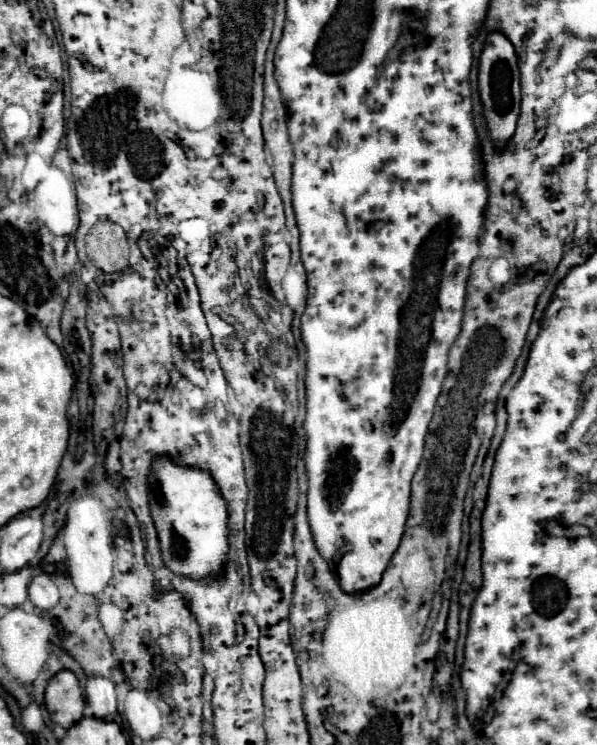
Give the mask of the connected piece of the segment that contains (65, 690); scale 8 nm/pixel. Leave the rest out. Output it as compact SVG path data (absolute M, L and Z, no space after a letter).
M61 670L49 680L45 690L45 706L51 720L63 728L71 728L83 716L83 690L71 670Z

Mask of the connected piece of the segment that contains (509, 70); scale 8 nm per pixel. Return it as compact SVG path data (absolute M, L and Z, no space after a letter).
M499 32L489 34L481 64L479 64L479 94L483 102L483 112L489 122L489 134L497 148L503 148L509 138L515 132L515 124L519 118L519 106L521 106L521 94L519 94L519 66L517 66L517 54L513 44Z

